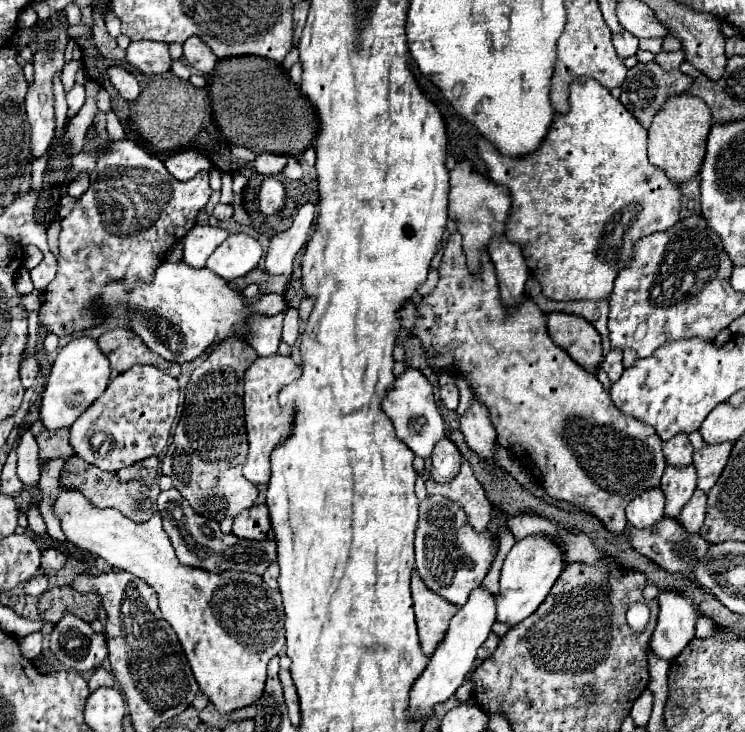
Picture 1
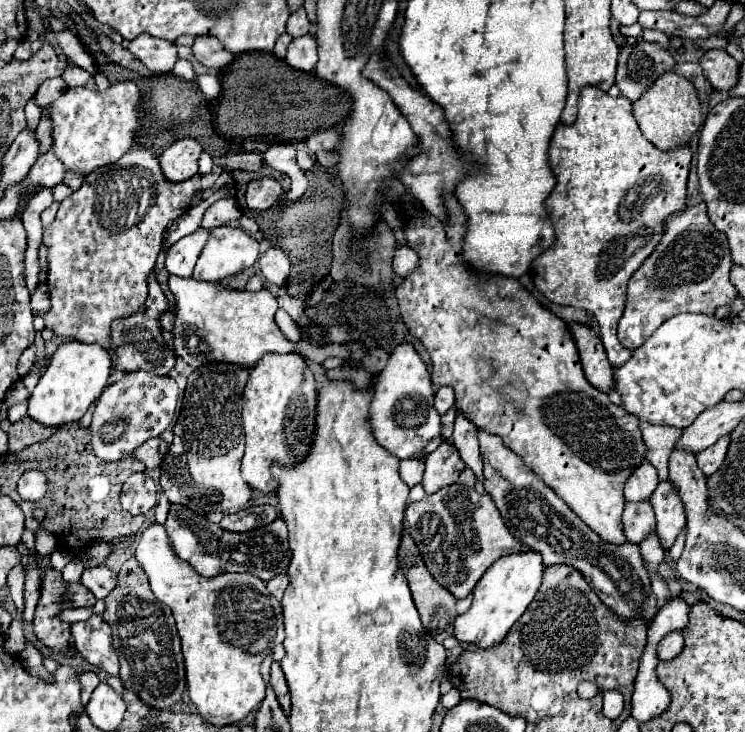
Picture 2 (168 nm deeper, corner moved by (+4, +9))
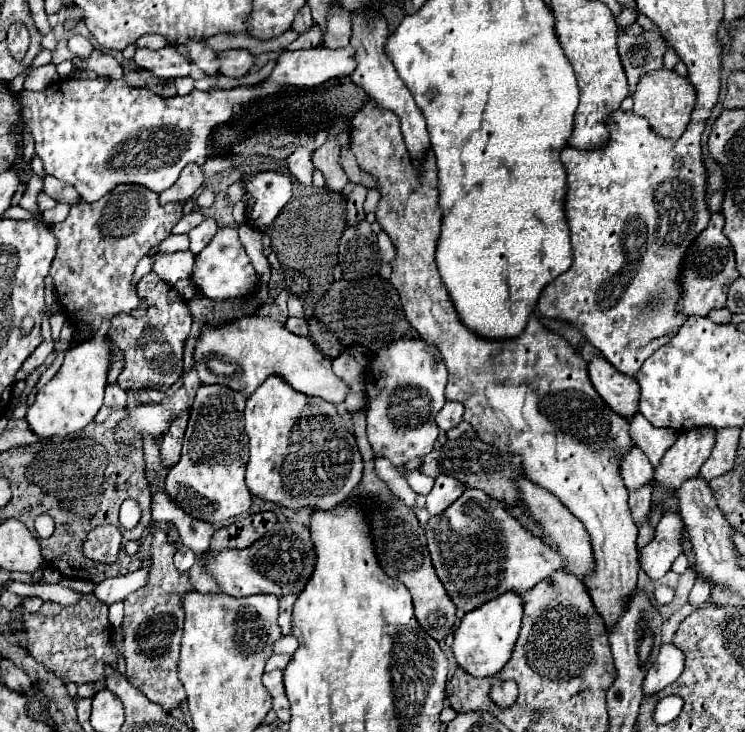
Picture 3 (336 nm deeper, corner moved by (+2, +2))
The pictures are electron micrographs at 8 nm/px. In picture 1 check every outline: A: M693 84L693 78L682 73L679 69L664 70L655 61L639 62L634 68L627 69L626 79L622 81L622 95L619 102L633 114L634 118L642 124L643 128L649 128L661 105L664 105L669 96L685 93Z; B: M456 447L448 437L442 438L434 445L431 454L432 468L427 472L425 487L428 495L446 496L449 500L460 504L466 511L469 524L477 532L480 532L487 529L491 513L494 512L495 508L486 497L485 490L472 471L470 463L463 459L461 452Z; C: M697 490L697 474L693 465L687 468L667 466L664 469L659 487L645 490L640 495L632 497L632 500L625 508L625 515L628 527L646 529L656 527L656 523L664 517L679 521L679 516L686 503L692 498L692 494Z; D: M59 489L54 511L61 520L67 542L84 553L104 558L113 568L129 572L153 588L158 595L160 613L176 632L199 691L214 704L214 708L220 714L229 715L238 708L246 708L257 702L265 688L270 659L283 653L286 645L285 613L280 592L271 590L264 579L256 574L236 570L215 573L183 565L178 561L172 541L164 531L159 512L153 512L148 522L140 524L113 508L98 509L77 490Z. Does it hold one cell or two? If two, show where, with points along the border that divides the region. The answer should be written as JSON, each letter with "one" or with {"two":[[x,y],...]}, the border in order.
{"A":"one","B":{"two":[[463,459],[460,463],[459,471],[452,479],[446,482],[438,483],[427,476]]},"C":{"two":[[659,486],[665,499],[663,508],[665,516]]},"D":"one"}

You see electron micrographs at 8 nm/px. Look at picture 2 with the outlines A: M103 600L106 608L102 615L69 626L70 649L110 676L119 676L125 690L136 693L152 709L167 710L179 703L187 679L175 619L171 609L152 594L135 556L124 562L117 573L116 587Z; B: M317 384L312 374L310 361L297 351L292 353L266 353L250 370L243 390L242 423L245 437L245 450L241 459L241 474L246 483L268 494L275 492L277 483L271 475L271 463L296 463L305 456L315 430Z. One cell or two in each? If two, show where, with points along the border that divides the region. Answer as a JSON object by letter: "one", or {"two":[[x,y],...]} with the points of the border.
{"A":{"two":[[102,615],[110,630],[112,647],[118,660],[119,675]]},"B":"one"}

